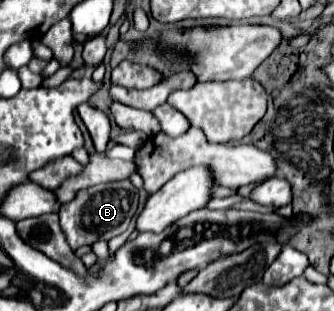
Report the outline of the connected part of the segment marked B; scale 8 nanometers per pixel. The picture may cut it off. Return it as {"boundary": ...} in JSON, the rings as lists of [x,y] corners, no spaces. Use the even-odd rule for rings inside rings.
{"boundary":[[[131,181],[101,183],[101,185],[79,191],[77,197],[71,203],[63,203],[63,207],[59,211],[61,229],[67,237],[69,247],[75,251],[87,243],[99,241],[103,237],[103,233],[105,233],[105,241],[109,241],[109,239],[121,235],[123,231],[127,231],[131,217],[137,211],[137,201],[139,201],[139,193],[131,185]]]}

